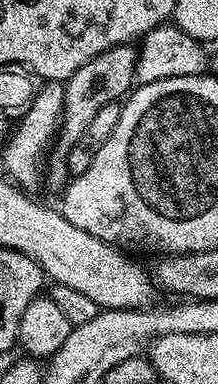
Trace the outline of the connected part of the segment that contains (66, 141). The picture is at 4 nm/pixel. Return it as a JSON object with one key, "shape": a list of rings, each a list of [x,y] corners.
{"shape":[[[134,44],[114,45],[109,51],[89,59],[85,67],[77,67],[77,71],[64,84],[63,118],[59,122],[57,136],[53,141],[53,148],[45,161],[46,184],[66,186],[69,180],[67,172],[67,152],[85,135],[85,127],[89,127],[93,115],[105,103],[119,101],[128,96],[135,78],[135,58],[137,49]]]}

